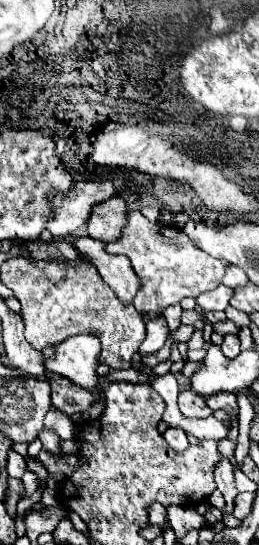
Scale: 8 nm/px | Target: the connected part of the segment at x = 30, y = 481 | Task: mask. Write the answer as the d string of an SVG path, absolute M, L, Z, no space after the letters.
M26 471L24 477L22 477L22 485L24 485L24 493L22 493L20 499L26 499L26 497L30 497L30 495L38 489L38 479L36 479L36 475L30 473L30 471Z

